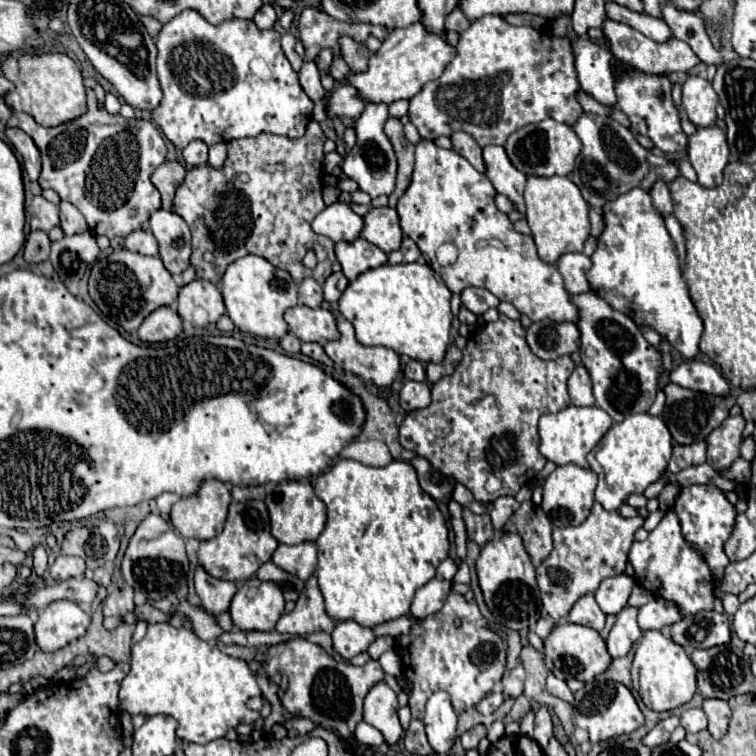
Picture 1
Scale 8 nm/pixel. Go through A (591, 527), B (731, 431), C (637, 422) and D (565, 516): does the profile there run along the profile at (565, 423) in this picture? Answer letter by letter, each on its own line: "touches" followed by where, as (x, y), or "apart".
A: apart
B: apart
C: touches (596, 444)
D: touches (572, 463)

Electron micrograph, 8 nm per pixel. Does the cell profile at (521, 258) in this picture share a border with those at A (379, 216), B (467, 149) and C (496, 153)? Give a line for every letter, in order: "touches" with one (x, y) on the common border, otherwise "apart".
A: touches (399, 221)
B: touches (468, 161)
C: touches (491, 183)

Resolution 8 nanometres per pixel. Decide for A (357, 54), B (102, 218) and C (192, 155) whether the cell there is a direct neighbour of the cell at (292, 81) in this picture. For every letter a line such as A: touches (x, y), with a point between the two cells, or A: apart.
A: apart
B: touches (159, 129)
C: touches (192, 140)

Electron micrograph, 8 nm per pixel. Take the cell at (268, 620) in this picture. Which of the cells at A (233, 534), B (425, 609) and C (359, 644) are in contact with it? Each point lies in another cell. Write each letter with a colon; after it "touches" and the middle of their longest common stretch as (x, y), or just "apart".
A: touches (246, 580)
B: apart
C: apart

